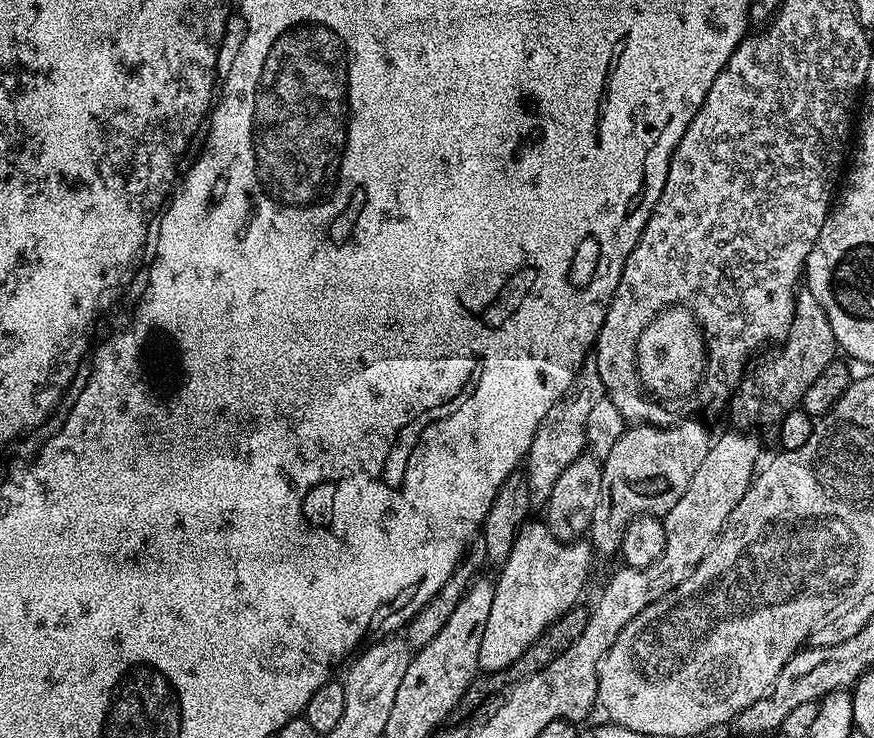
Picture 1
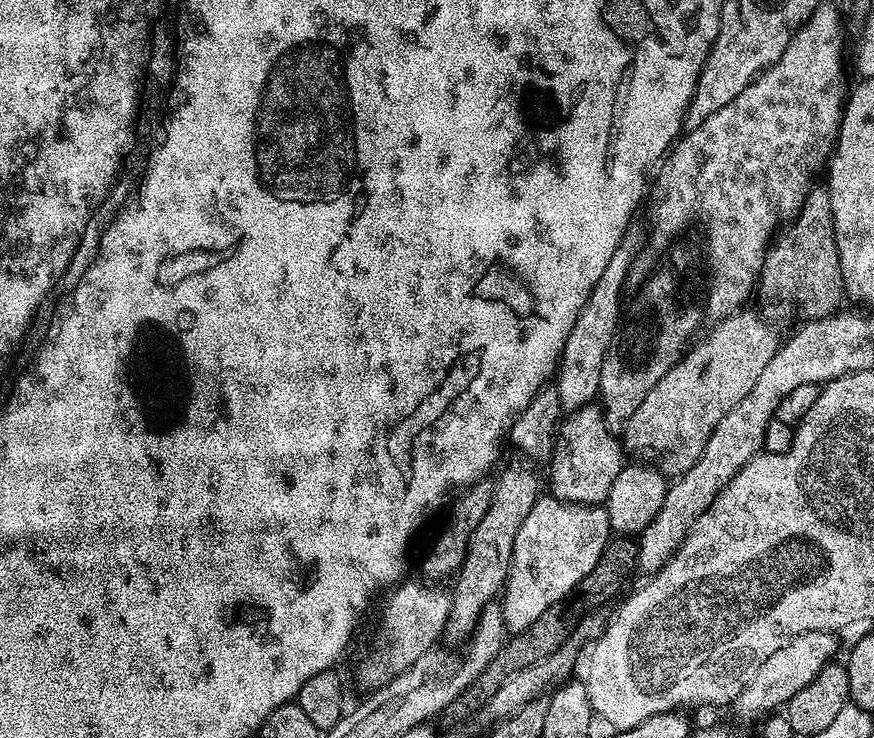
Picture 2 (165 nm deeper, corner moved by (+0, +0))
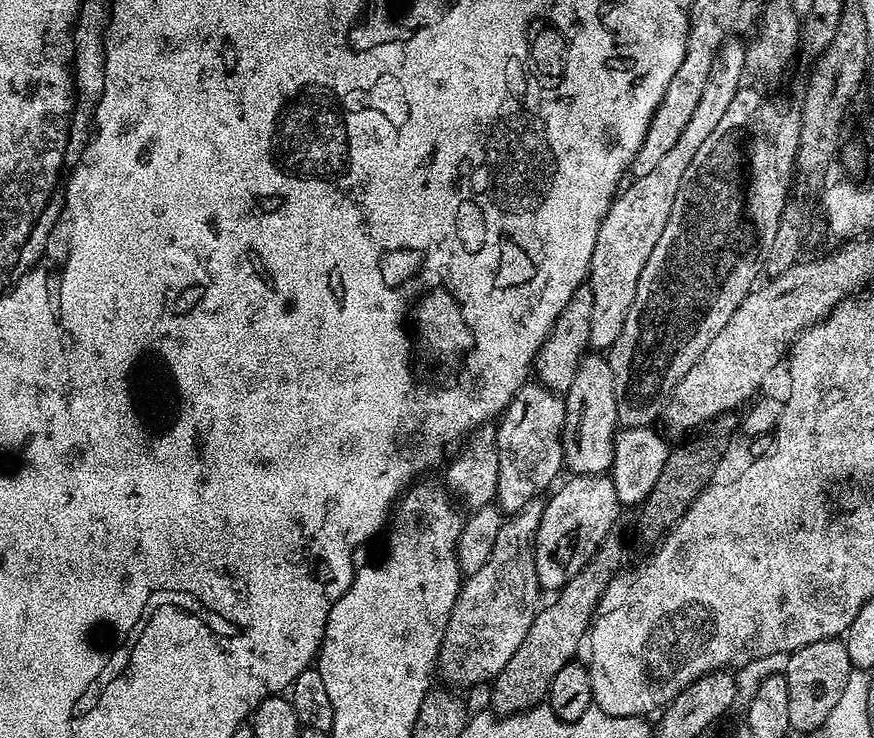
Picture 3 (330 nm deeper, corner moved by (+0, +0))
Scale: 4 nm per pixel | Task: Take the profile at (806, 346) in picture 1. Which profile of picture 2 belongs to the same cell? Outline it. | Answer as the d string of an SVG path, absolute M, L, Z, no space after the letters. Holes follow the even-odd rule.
M813 187L804 197L799 211L791 217L790 223L792 225L775 237L768 253L764 255L763 283L768 283L770 295L800 304L808 320L833 315L841 307L840 300L845 299L845 294L827 187Z

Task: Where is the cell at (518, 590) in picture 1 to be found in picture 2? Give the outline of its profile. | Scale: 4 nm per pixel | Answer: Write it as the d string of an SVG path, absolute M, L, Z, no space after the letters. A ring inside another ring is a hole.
M551 494L541 495L540 499L534 502L534 510L526 514L526 522L518 526L518 538L514 538L512 565L508 568L507 583L502 588L504 600L502 599L500 609L509 633L526 630L526 626L538 622L539 616L547 608L567 601L574 586L582 582L582 578L586 578L590 570L594 570L594 562L598 562L598 558L604 553L611 532L607 507L599 504L571 504Z

